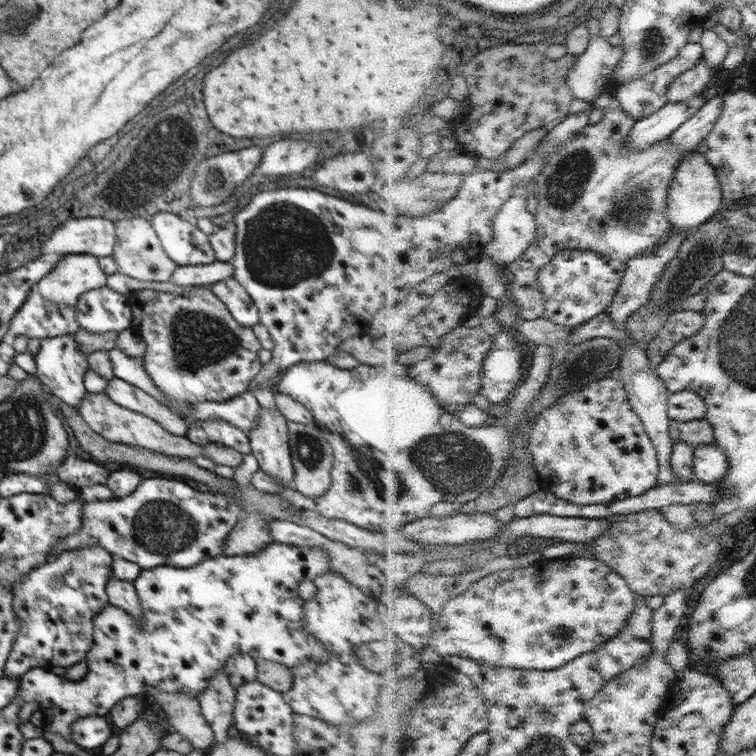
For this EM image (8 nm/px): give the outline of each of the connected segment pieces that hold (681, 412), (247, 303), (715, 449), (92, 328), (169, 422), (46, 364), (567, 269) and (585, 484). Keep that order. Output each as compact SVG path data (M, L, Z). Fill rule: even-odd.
M696 390L672 393L669 399L669 416L677 422L690 422L708 417L707 399Z
M230 278L214 283L212 292L226 304L226 308L238 324L253 327L259 322L257 306L237 280Z
M716 443L695 448L696 479L704 483L720 483L728 476L730 469L728 452Z
M107 286L89 290L75 304L80 328L88 332L120 332L133 327L133 311L128 296Z
M116 377L107 382L103 392L111 402L118 406L154 420L175 436L187 437L190 423L174 415L164 404L144 390Z
M64 334L56 338L44 338L36 360L35 376L49 389L51 395L57 397L63 404L77 408L87 394L83 384L86 371L89 369L88 355L82 354L73 334Z
M569 249L559 252L539 275L539 286L543 287L548 297L544 316L560 325L572 327L590 322L614 304L620 285L624 284L624 277L628 274L628 266L628 262L608 258L596 251Z
M614 372L614 375L594 382L587 388L584 388L581 392L566 394L555 406L544 410L543 413L539 415L539 418L536 418L535 420L535 425L528 431L529 436L527 438L527 446L531 451L531 454L534 455L536 468L538 468L541 474L544 486L547 487L548 490L556 493L558 497L580 505L600 504L639 497L641 494L647 493L649 490L654 489L658 484L661 484L659 452L656 449L655 443L652 441L651 435L648 434L644 420L635 412L635 408L632 407L628 390L618 372Z

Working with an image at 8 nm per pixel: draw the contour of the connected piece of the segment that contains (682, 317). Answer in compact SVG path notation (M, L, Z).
M688 309L674 313L672 318L668 319L666 328L660 331L654 348L648 352L652 364L658 368L678 343L696 336L700 330L703 330L706 321L704 310L699 313Z

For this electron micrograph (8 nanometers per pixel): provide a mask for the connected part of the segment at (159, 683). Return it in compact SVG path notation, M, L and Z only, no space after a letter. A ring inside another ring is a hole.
M282 543L270 544L266 546L263 551L256 554L244 555L244 556L216 556L214 558L204 558L202 562L196 564L196 566L190 566L188 568L172 567L172 566L158 566L153 569L141 569L140 574L135 578L134 583L136 587L136 593L140 597L140 605L142 605L142 624L138 626L138 622L126 614L124 610L116 608L112 604L104 606L104 610L100 610L100 614L96 614L94 617L94 630L92 632L92 648L88 650L88 655L85 661L88 663L88 671L84 678L78 681L69 681L64 679L57 679L56 674L51 670L45 668L34 667L28 670L26 674L19 678L19 688L17 692L18 700L20 704L30 704L30 702L36 702L39 706L39 711L44 715L44 726L48 726L50 730L54 731L57 735L61 735L66 740L72 740L72 722L76 721L78 717L88 716L101 716L108 718L111 708L122 700L122 698L135 696L141 692L148 693L148 687L158 687L160 691L166 691L166 693L192 693L196 696L202 693L202 689L208 687L208 683L212 681L212 677L216 676L216 673L224 670L224 665L229 661L231 656L236 654L244 654L250 656L252 659L262 658L270 662L278 662L279 664L293 667L298 662L307 662L307 660L313 660L313 662L325 662L327 660L326 648L324 644L320 642L316 636L308 634L304 630L304 600L300 598L298 593L298 585L302 579L310 579L311 581L318 575L332 572L330 570L330 564L328 564L328 552L322 550L322 548L310 548L310 546L292 546Z

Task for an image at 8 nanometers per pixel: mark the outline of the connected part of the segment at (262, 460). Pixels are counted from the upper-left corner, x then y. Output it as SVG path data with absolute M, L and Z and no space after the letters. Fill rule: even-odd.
M261 408L256 427L248 432L251 454L258 461L259 470L272 475L284 488L292 487L295 475L287 424L277 409Z

